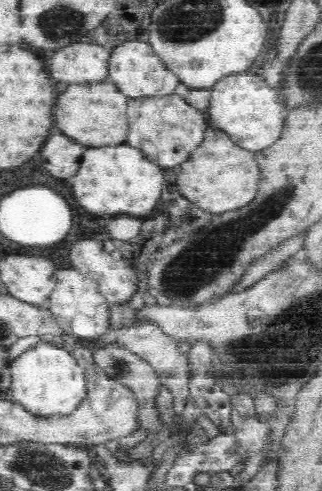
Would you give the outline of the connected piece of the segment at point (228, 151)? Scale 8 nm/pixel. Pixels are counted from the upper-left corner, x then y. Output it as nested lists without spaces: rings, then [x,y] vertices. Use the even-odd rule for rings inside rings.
[[[208,126],[202,141],[177,168],[180,173],[176,183],[180,193],[206,211],[232,211],[248,205],[256,197],[259,175],[254,153],[242,149],[232,137],[219,128]]]

